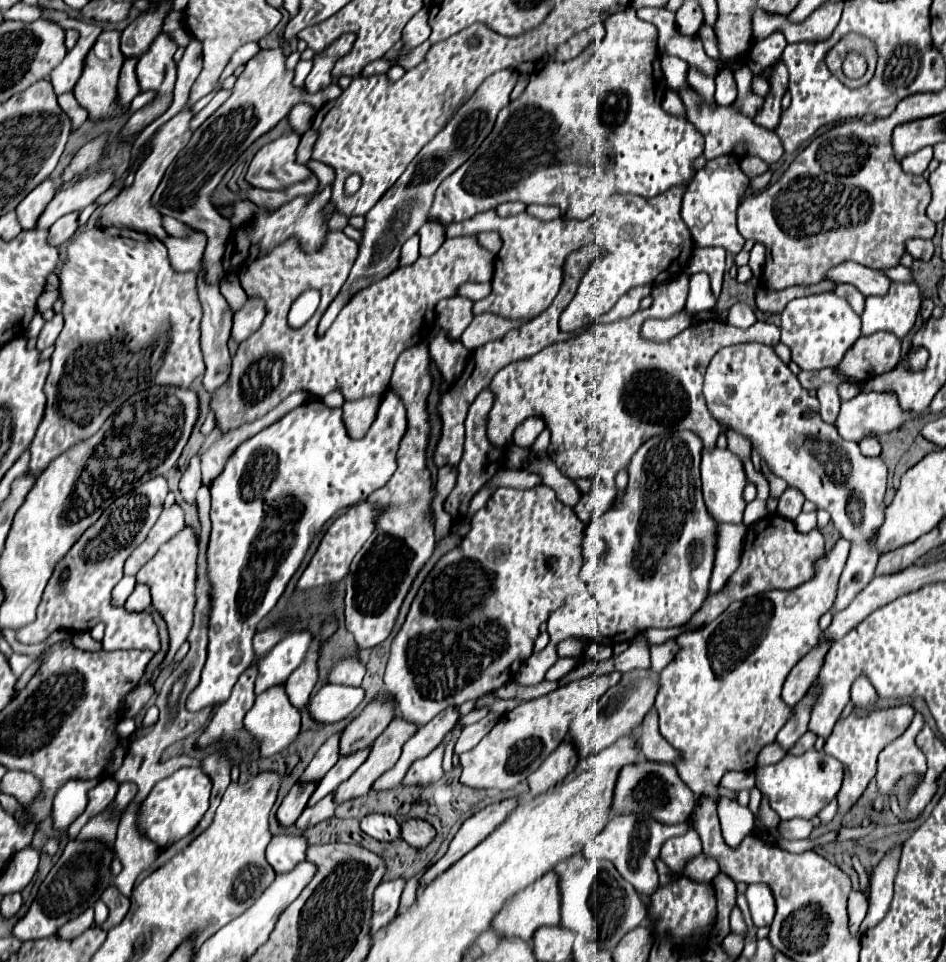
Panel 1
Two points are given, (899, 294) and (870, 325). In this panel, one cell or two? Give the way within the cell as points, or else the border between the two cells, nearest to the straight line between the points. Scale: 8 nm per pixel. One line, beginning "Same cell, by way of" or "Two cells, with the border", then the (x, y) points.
Same cell, by way of (887, 307)

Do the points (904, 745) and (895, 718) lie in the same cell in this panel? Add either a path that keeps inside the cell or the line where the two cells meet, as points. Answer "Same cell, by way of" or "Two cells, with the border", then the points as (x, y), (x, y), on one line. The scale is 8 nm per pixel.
Two cells, with the border (876, 773), (877, 758), (880, 751), (883, 751), (884, 747), (889, 745), (889, 742), (898, 738), (899, 734), (904, 733), (908, 729), (915, 711)

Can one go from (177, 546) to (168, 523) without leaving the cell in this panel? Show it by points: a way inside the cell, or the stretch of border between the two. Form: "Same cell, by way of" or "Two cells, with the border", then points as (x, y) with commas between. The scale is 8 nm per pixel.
Two cells, with the border (136, 576), (138, 571), (154, 557), (164, 543), (170, 541), (172, 537), (175, 537), (185, 528)

